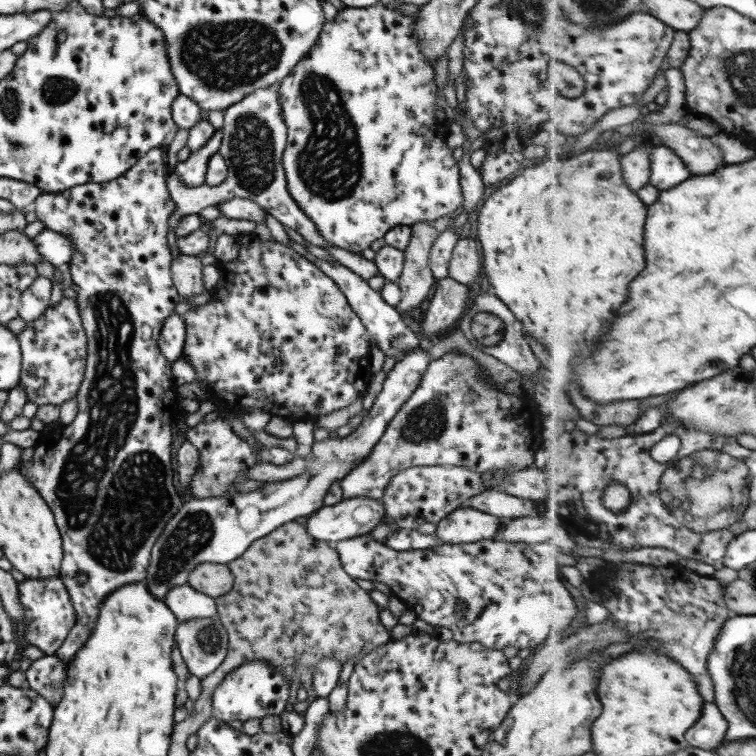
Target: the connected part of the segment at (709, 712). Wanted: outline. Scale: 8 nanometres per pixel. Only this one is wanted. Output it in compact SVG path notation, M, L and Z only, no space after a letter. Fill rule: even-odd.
M709 702L709 704L705 704L705 710L701 714L701 722L697 722L697 726L693 726L693 730L689 730L689 744L716 750L727 735L727 726L729 724L723 718L723 714L719 712L717 704Z

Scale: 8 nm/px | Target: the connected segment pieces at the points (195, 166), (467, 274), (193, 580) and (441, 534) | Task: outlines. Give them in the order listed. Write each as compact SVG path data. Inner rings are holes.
M221 128L215 130L199 150L190 152L187 160L173 165L174 172L183 186L187 186L187 188L204 186L207 161L209 157L218 152L221 135L223 135Z
M459 238L453 248L448 263L448 277L458 284L470 285L482 268L475 241L475 238Z
M205 562L197 564L187 574L186 584L197 590L197 592L201 592L201 594L206 594L215 599L223 596L223 594L227 594L231 590L233 577L227 565Z
M463 506L441 518L434 533L443 543L459 545L491 539L499 527L499 518Z

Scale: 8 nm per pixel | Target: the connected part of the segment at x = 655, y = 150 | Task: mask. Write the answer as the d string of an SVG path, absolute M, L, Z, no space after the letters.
M663 144L651 148L650 184L660 191L679 186L694 176L676 151Z

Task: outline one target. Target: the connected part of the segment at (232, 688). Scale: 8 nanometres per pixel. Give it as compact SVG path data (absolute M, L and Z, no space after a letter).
M251 660L225 674L225 678L215 686L211 698L211 716L215 719L228 723L232 720L241 722L251 718L262 719L265 716L279 716L285 711L289 682L285 678L269 668L263 660Z

